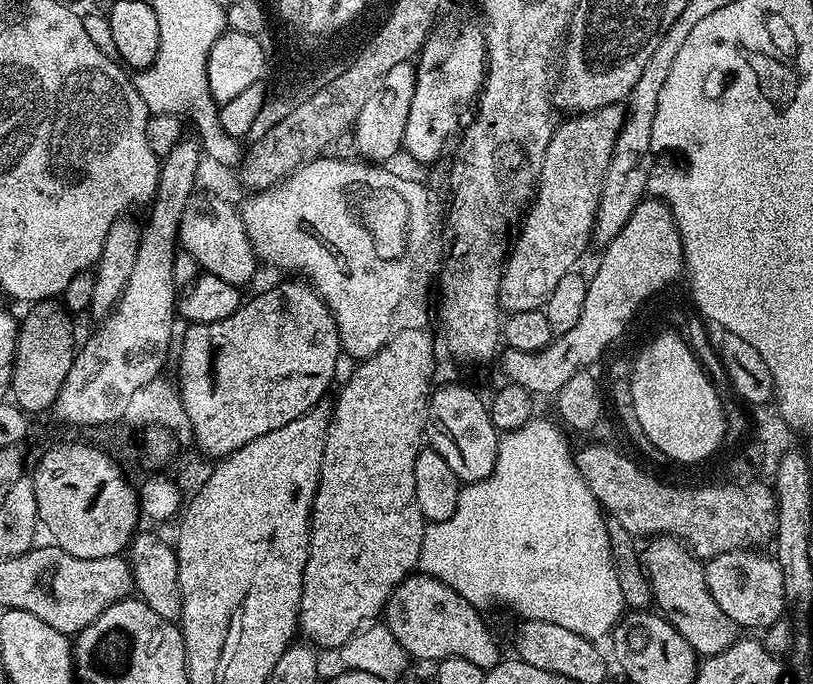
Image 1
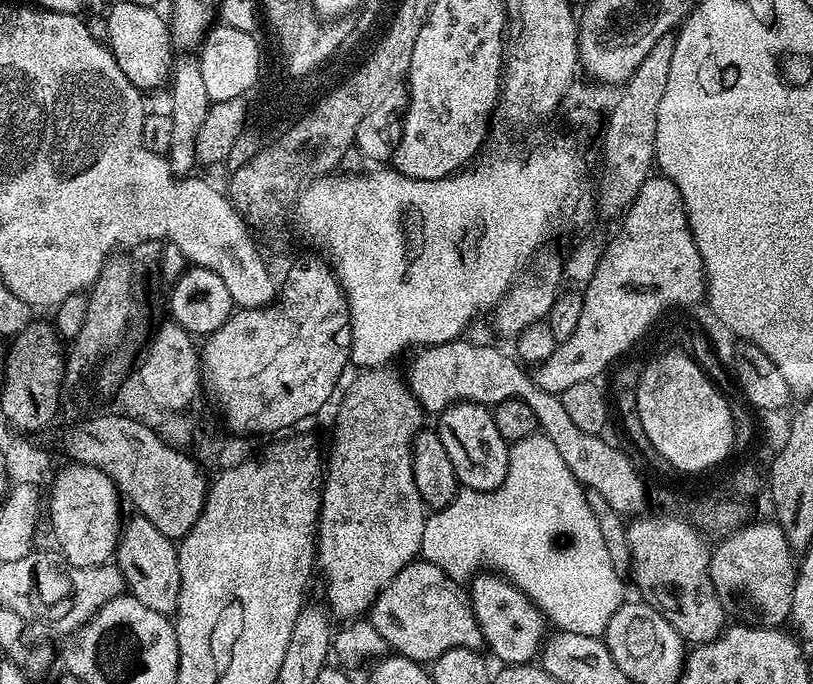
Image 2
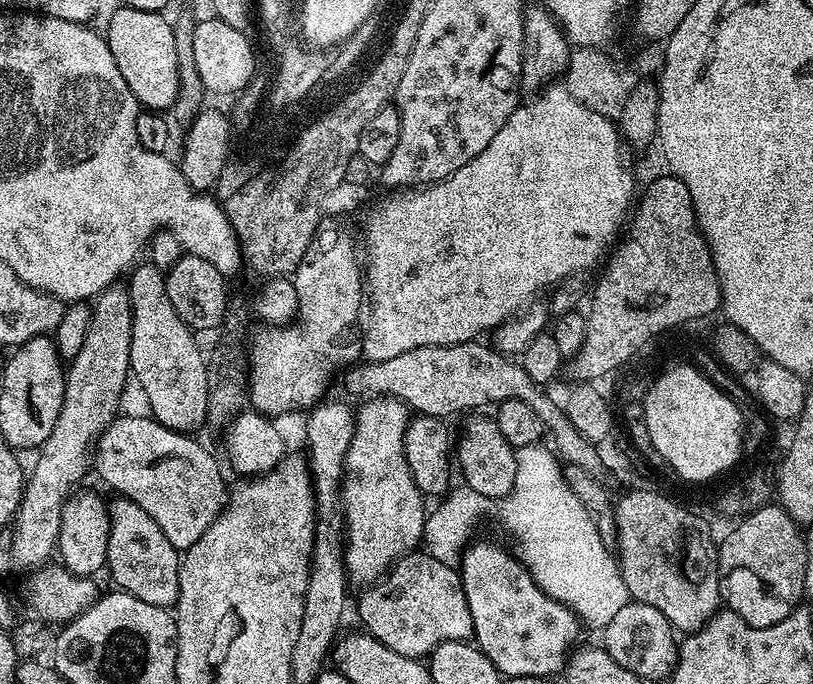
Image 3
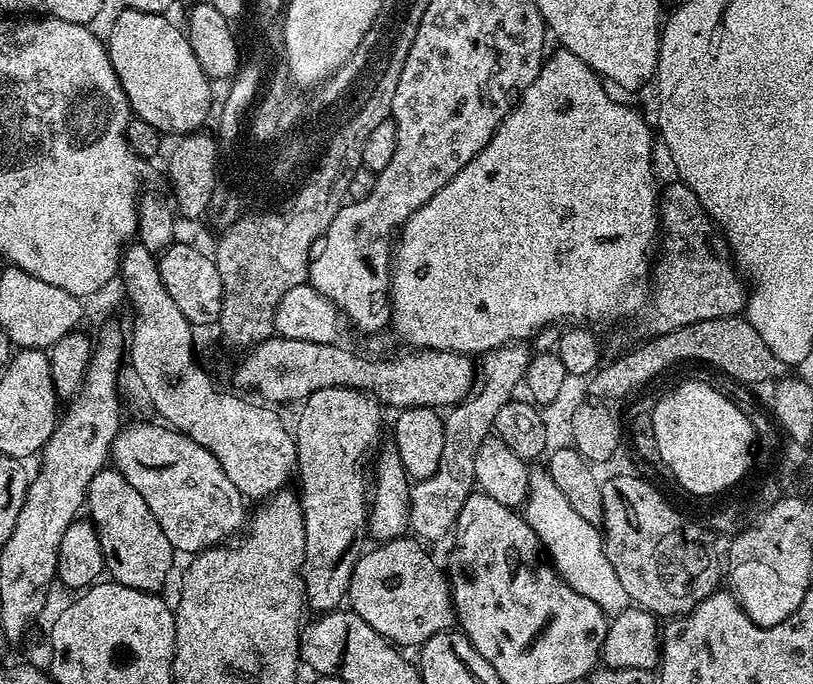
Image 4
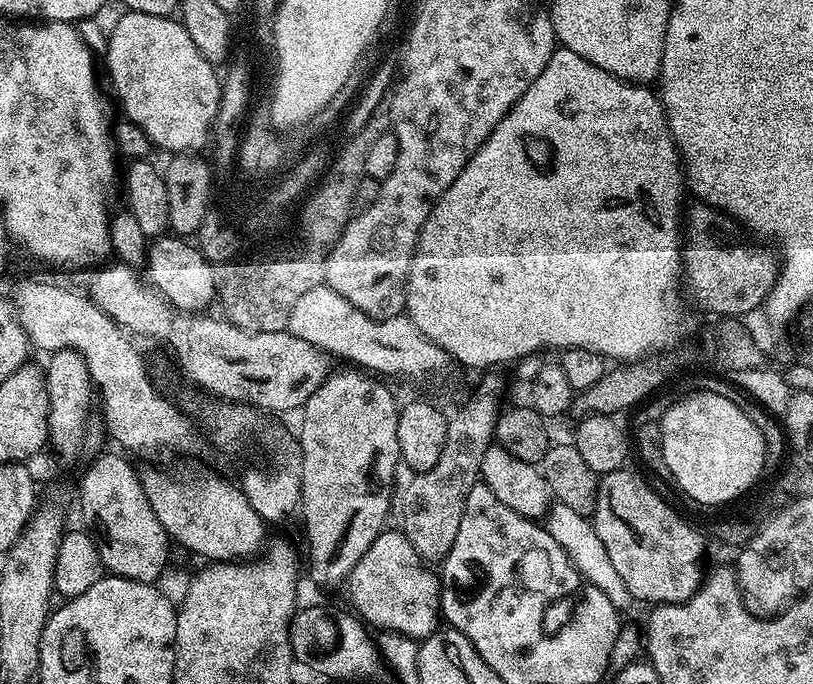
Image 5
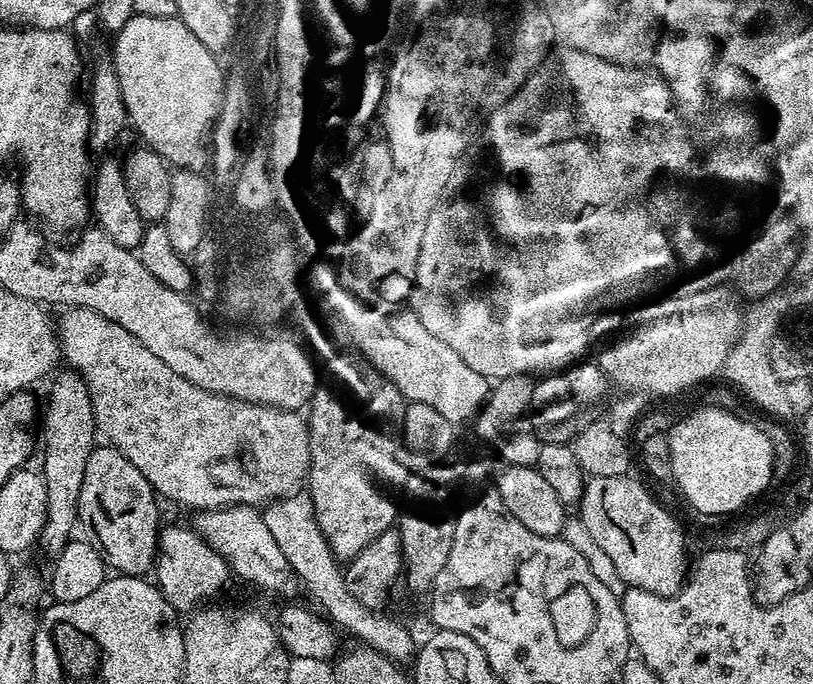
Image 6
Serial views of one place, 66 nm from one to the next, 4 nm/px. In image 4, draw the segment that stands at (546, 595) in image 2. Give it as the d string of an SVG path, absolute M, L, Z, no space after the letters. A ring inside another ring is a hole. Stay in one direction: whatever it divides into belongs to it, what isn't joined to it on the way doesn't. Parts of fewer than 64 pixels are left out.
M547 470L529 471L528 498L522 505L522 515L540 539L541 549L546 553L556 573L578 594L590 598L609 617L615 617L630 606L626 589L618 582L610 558L606 558L604 537L597 525L579 517L570 506L569 499L554 484Z

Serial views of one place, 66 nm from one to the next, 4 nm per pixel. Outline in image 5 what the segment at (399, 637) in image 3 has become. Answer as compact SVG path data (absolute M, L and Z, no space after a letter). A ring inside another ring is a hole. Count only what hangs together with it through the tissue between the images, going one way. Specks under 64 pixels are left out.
M380 532L346 577L351 611L376 630L397 632L417 642L432 635L441 619L440 577L428 568L403 532Z

